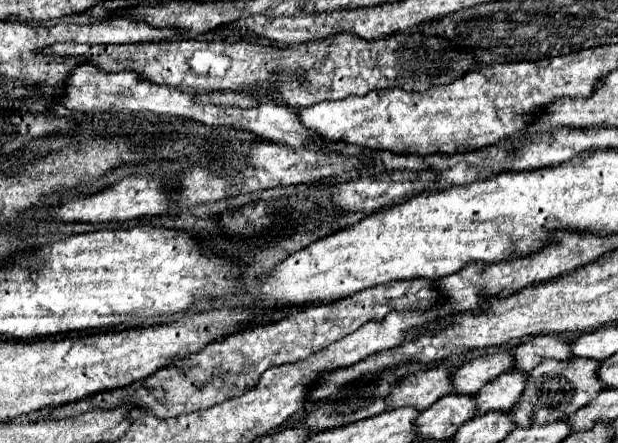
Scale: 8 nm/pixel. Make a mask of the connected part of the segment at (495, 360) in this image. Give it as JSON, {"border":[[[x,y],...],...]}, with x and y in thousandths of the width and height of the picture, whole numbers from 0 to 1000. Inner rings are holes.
{"border":[[[816,788],[796,801],[780,801],[735,837],[731,847],[735,887],[773,887],[780,869],[793,865],[812,842],[828,837],[832,824],[835,815],[828,788]]]}

